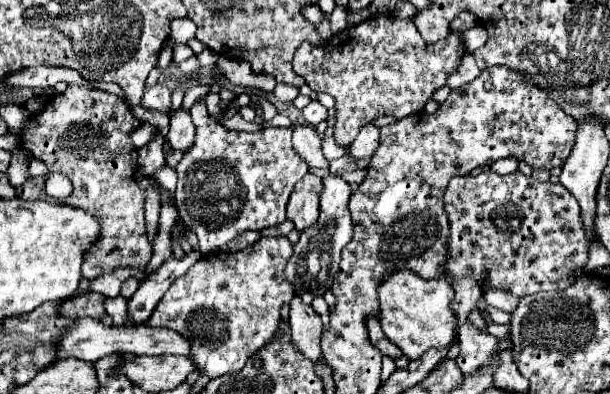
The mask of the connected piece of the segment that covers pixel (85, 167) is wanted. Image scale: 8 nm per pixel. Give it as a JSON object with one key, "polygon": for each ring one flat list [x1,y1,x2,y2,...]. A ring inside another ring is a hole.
{"polygon":[[68,86,66,92,56,94,42,110,34,112,22,128,20,146,30,152,30,156,42,160,50,172,68,176,74,190,68,198,58,200,28,180,28,186,22,184,16,188,18,196,24,200,76,206,100,222,100,238,92,244,92,250,84,254,82,274,88,280,114,268,132,266,144,270,152,256,152,244,148,242,144,224,144,190,134,182,138,152,130,140,130,134,140,124,120,96,84,86]]}

